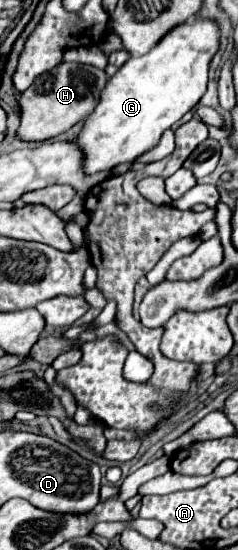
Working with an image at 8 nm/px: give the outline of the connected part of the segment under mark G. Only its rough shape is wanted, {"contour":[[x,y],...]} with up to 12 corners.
{"contour":[[193,19],[131,57],[75,143],[87,175],[133,163],[191,111],[219,47]]}

